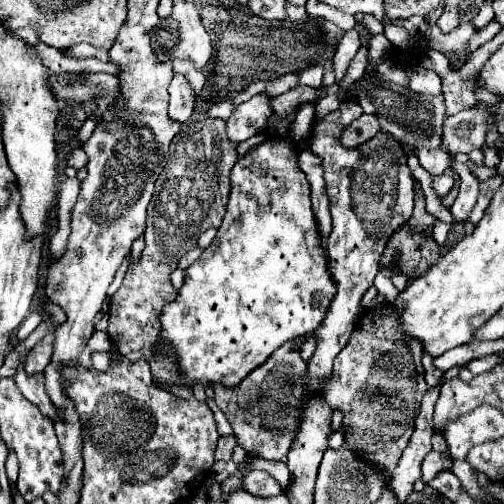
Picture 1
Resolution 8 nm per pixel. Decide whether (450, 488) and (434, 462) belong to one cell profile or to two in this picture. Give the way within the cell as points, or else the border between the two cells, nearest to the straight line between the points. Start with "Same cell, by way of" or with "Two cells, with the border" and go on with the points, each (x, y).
Two cells, with the border (426, 483), (428, 481), (434, 480), (434, 477), (437, 477), (439, 472), (442, 472), (443, 470), (450, 470)

